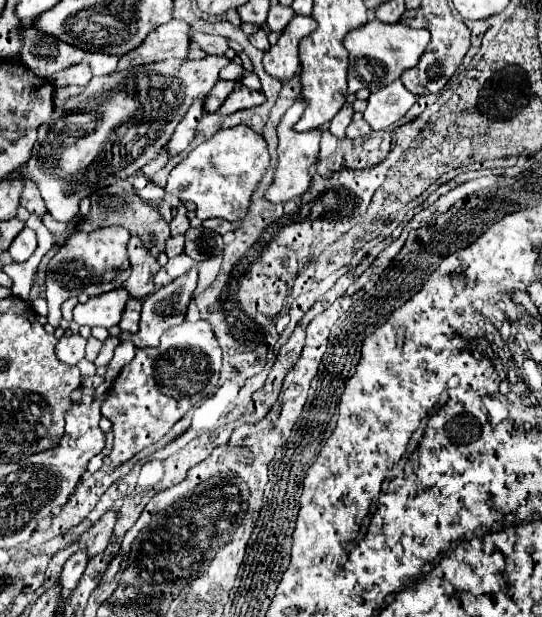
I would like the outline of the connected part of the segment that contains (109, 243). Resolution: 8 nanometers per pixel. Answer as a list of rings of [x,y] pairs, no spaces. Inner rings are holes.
[[[111,226],[111,228],[99,228],[91,234],[77,232],[61,246],[61,250],[53,256],[53,260],[49,262],[49,268],[47,268],[45,296],[47,296],[47,304],[49,304],[47,320],[51,326],[55,326],[55,328],[61,326],[61,304],[67,298],[79,296],[81,292],[85,292],[89,296],[99,296],[103,292],[111,292],[111,290],[117,290],[123,286],[123,282],[127,280],[127,276],[131,272],[129,252],[127,252],[129,238],[131,238],[131,234],[125,228]]]

